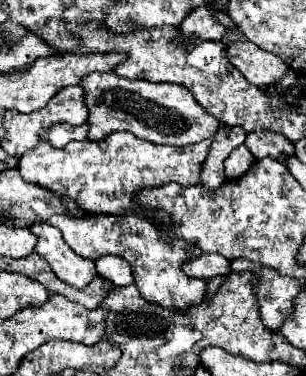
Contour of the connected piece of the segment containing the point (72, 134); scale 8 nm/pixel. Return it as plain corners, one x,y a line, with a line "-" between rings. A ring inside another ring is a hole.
59,123
59,125
51,125
51,129
45,129
43,133
39,133
41,141
51,143
53,147
65,147
71,141
83,141
87,137
87,129
89,125
81,125
81,127
71,127
67,123

